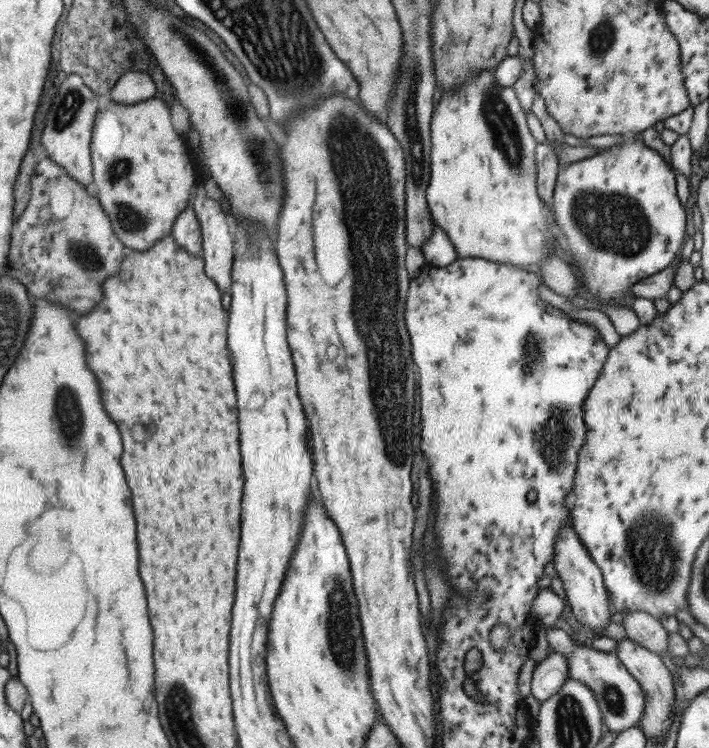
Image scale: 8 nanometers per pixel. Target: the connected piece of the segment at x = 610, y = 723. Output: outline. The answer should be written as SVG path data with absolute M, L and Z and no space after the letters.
M546 628L548 648L551 653L564 654L567 663L568 680L578 680L595 697L603 722L611 732L619 732L637 726L644 711L646 696L640 684L619 662L616 653L589 649L573 643L562 629Z

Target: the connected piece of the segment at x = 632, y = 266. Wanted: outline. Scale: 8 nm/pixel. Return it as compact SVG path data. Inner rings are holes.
M637 135L632 137L604 151L593 152L593 156L563 164L552 190L550 213L559 244L572 256L572 266L581 274L582 288L602 304L623 304L627 298L636 298L630 291L632 284L668 267L671 260L675 260L690 226L688 212L675 193L673 168L659 152L647 148Z

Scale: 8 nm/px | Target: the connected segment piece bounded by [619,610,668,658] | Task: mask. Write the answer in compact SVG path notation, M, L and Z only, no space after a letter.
M635 610L629 614L620 614L619 623L623 626L629 640L654 652L659 658L661 654L668 654L667 630L659 620L645 612Z

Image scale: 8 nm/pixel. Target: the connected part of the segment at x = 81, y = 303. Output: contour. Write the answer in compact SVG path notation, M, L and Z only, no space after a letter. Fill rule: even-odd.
M49 159L34 164L27 205L9 233L5 267L36 298L66 306L76 316L89 312L101 300L105 280L117 274L125 247L111 230L93 193L73 180Z

